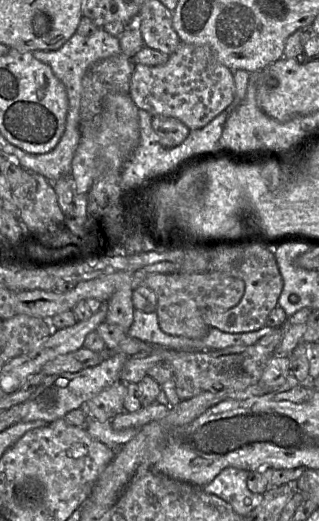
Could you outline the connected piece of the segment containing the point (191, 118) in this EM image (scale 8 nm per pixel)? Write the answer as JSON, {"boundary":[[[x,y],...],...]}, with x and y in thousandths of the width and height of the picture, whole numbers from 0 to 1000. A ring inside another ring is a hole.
{"boundary":[[[567,81],[514,125],[423,125],[404,182],[436,209],[473,223],[552,226],[596,250],[627,248],[730,196],[734,136],[699,125],[652,86]]]}

